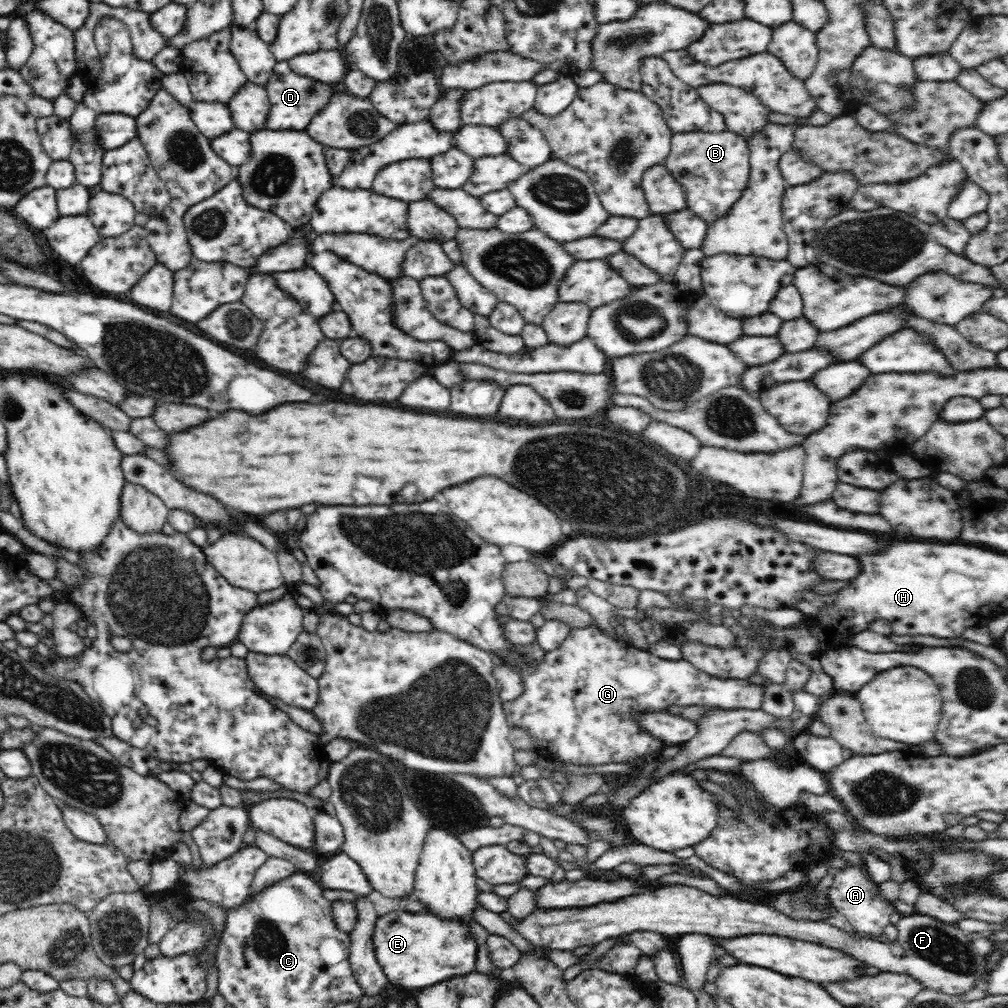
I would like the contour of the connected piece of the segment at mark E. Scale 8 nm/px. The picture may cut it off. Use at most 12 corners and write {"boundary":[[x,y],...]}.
{"boundary":[[404,910],[372,942],[387,980],[423,989],[476,970],[469,921]]}

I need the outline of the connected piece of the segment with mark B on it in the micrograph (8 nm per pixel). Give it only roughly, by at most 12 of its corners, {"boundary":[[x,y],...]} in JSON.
{"boundary":[[728,130],[673,133],[663,165],[710,224],[749,184],[749,144]]}

